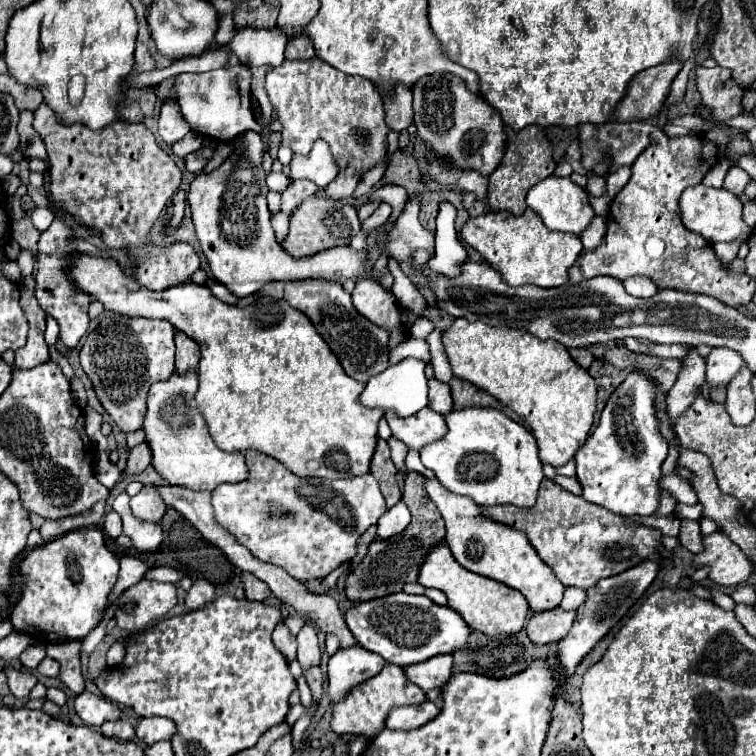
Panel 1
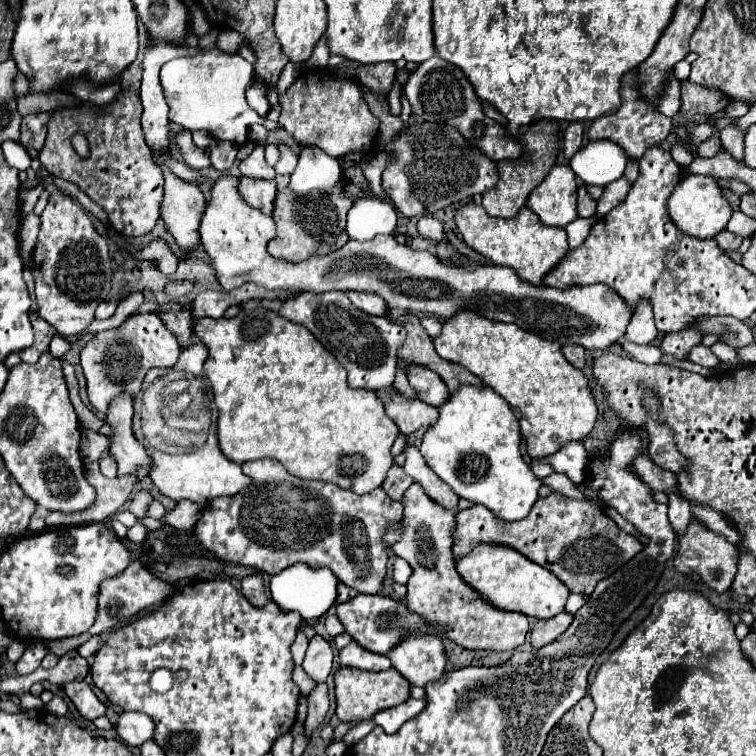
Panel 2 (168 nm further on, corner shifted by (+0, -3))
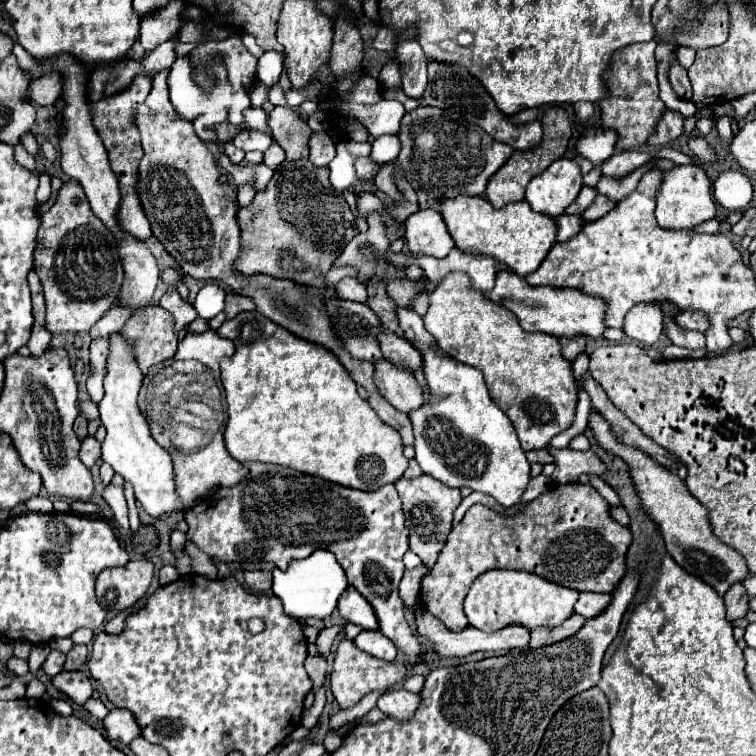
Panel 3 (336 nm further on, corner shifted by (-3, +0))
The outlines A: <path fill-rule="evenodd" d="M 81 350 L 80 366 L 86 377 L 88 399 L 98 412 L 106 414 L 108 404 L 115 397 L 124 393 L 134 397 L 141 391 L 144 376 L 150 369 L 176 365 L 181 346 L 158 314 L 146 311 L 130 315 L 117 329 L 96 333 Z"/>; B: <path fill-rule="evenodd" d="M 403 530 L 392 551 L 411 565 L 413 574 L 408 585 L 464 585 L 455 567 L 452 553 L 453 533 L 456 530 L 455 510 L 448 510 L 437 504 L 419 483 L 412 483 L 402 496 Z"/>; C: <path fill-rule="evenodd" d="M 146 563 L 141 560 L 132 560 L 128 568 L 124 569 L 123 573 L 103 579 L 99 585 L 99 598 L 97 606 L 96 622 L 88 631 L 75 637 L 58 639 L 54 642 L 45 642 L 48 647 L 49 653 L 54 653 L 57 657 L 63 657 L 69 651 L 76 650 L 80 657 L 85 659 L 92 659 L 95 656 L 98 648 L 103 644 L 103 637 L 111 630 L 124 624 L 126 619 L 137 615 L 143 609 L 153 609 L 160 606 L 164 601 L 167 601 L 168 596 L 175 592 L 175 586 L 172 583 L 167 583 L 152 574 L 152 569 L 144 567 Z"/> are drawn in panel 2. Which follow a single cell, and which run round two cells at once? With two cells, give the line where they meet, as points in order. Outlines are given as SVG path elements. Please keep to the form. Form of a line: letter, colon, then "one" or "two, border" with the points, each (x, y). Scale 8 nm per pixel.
A: one
B: one
C: two, border (102, 637), (99, 634), (93, 634), (76, 649)

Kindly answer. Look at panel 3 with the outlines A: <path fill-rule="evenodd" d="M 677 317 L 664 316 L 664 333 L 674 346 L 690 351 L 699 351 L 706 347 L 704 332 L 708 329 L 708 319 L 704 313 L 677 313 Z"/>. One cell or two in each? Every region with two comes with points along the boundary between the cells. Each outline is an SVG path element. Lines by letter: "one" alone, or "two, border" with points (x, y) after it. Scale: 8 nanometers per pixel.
A: two, border (673, 318), (673, 321), (681, 328), (698, 330), (703, 333)

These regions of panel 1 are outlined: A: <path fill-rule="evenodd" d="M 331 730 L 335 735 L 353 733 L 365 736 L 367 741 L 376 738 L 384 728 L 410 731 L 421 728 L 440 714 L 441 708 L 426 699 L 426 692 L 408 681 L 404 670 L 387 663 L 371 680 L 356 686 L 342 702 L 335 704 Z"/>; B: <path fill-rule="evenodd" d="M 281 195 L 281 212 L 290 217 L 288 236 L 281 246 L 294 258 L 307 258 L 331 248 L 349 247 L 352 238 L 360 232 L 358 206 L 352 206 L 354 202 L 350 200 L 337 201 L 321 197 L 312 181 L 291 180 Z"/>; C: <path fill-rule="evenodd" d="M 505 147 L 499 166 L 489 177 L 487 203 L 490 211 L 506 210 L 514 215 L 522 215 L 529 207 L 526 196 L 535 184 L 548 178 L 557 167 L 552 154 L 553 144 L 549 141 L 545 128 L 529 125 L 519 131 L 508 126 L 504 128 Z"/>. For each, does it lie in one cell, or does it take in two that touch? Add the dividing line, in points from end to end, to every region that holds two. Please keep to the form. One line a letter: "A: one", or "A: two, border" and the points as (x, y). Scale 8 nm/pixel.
A: two, border (427, 699), (417, 704), (395, 707), (387, 715), (384, 722), (385, 727)
B: two, border (317, 194), (309, 195), (292, 212), (290, 217)
C: one

